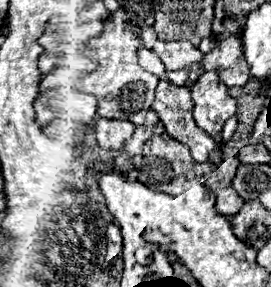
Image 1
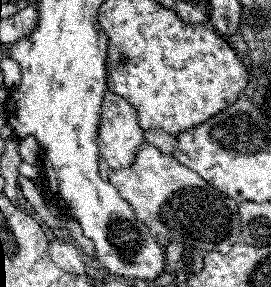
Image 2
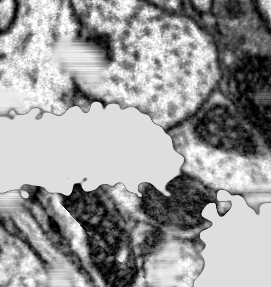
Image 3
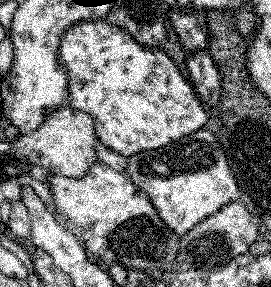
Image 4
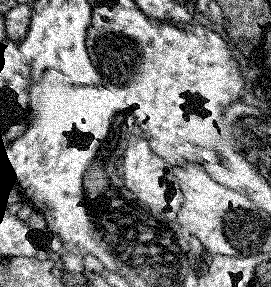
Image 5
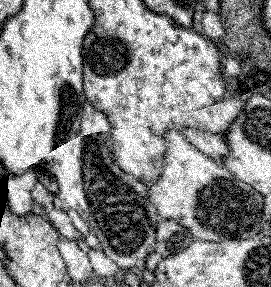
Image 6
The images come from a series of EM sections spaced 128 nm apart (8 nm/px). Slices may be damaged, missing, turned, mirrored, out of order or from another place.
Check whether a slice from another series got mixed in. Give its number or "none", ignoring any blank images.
1

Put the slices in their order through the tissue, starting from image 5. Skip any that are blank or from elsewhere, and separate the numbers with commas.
5, 6, 3, 2, 4

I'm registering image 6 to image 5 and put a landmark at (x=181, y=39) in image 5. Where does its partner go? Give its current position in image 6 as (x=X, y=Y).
(x=178, y=42)

